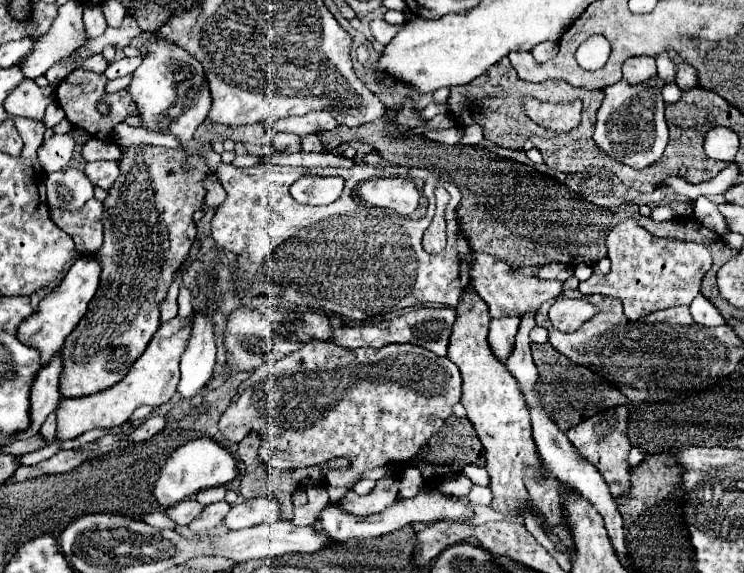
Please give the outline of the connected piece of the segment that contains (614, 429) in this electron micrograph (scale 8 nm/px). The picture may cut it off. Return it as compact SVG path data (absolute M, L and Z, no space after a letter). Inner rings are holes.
M622 405L622 407L612 407L606 411L596 413L594 417L582 421L578 427L570 429L566 435L568 439L574 443L576 451L588 459L606 479L610 493L614 497L622 497L624 493L630 491L630 465L628 465L628 455L632 449L632 443L628 439L628 415L630 411Z

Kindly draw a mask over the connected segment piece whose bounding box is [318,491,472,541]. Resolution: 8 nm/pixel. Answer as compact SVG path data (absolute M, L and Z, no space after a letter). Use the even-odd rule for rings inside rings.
M424 491L418 497L406 499L406 501L398 501L394 503L394 507L388 507L382 513L376 515L352 515L348 511L344 511L342 507L338 507L338 503L328 503L320 515L318 521L322 523L322 529L334 539L334 541L348 541L348 539L366 539L366 537L376 537L376 535L384 535L390 533L394 529L400 529L408 523L430 523L430 521L440 521L440 519L468 519L472 517L472 511L468 507L466 501L452 501L448 495L434 491L432 495L426 495Z

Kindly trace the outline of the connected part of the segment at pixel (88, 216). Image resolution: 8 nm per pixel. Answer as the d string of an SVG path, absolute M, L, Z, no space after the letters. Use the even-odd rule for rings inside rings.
M90 199L90 203L82 207L82 211L70 213L62 209L50 209L50 217L74 239L80 253L96 253L102 247L102 211L104 203L98 199Z

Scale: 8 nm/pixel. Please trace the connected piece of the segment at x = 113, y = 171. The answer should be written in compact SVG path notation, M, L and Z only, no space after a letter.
M94 161L86 165L86 175L94 185L102 189L110 189L116 177L120 175L120 167L116 161Z

